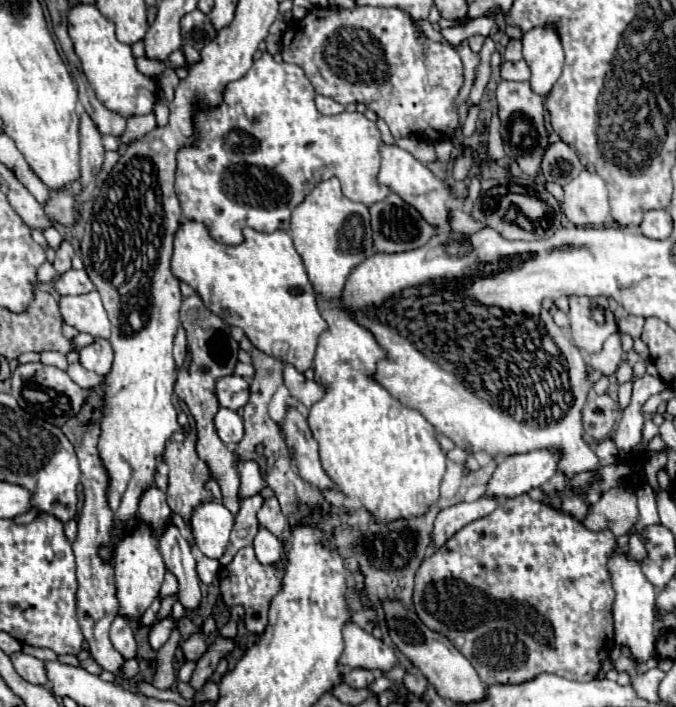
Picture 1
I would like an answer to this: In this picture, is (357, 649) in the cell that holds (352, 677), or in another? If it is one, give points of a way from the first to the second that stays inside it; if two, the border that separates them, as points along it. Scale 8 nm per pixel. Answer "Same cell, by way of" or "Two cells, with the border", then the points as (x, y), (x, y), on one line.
Two cells, with the border (343, 667), (374, 670), (374, 672), (378, 674)

